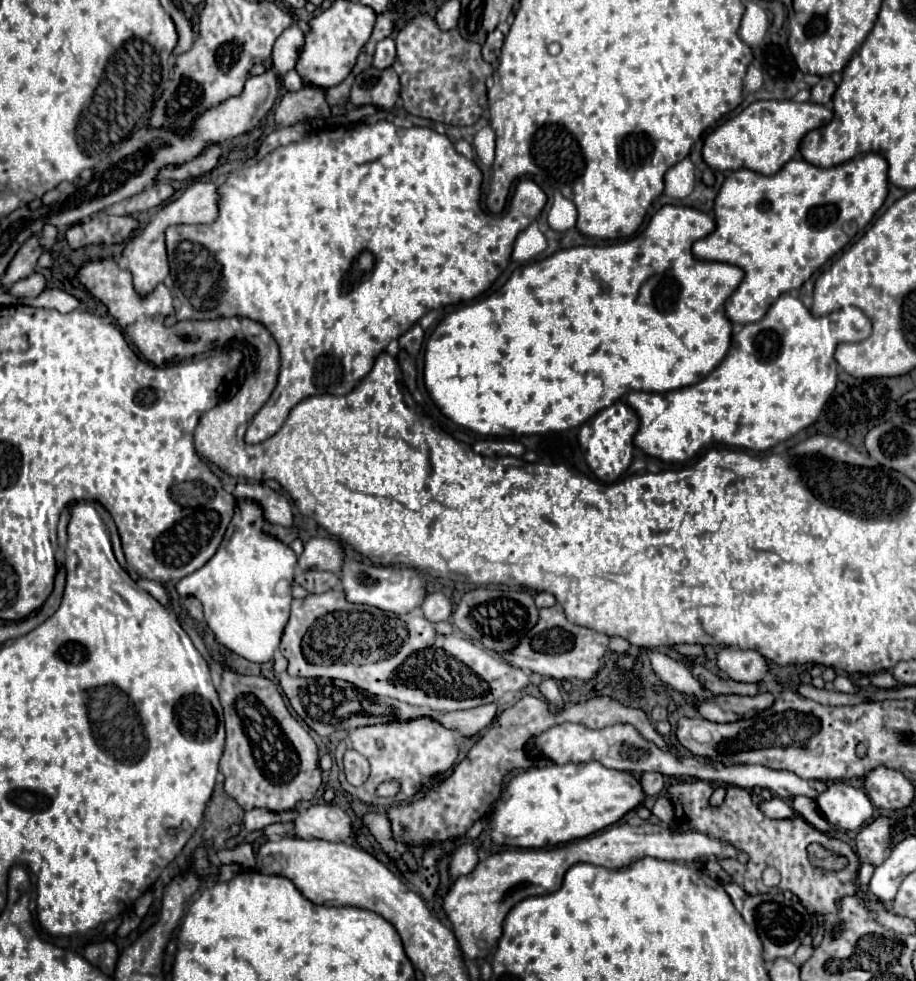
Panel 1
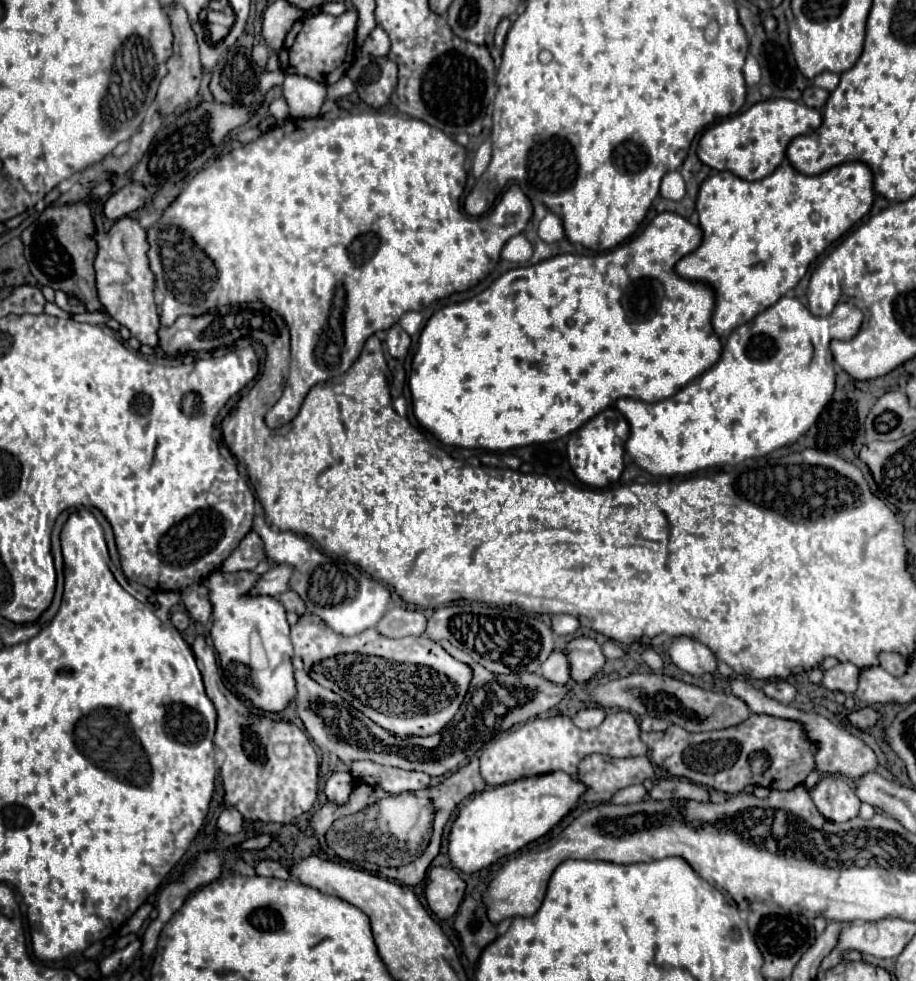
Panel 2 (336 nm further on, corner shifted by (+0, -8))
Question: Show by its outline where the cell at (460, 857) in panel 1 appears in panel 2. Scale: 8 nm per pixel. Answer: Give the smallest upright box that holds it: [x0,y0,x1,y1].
[425,867,465,919]

